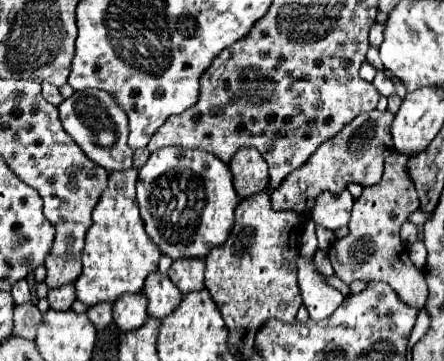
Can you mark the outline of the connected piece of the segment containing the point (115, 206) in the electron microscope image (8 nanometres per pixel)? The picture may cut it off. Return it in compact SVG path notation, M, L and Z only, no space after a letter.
M136 169L112 171L108 189L92 213L92 227L86 233L86 245L82 249L84 271L76 281L76 299L88 307L104 301L114 303L124 293L140 293L146 277L158 271L160 251L148 241L142 217L136 209L136 179Z

